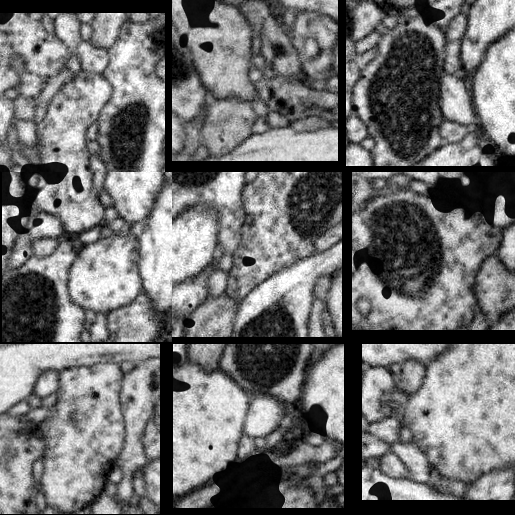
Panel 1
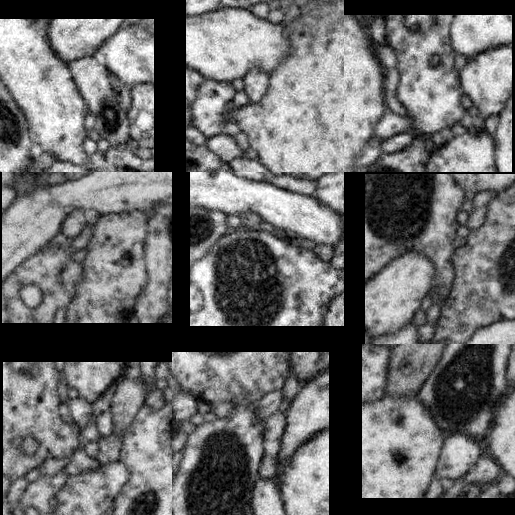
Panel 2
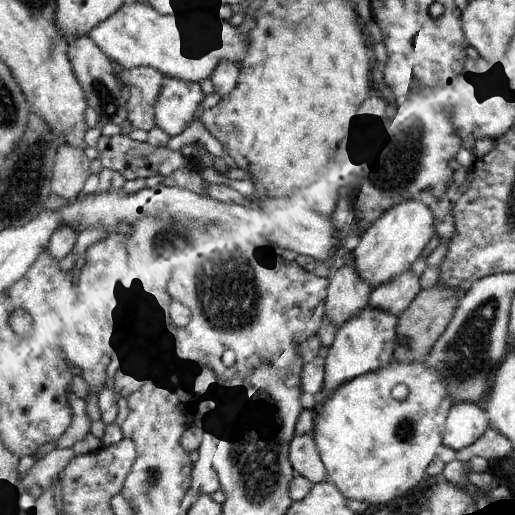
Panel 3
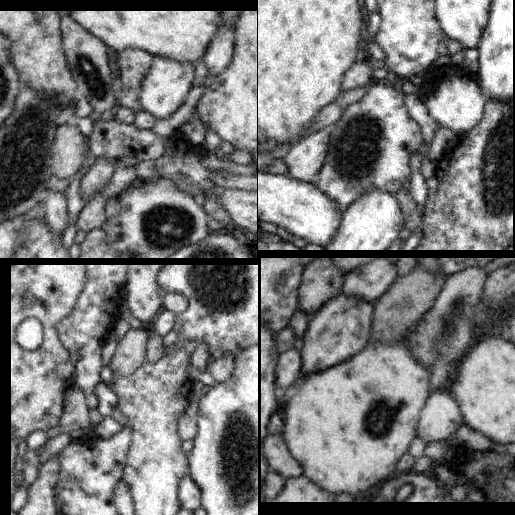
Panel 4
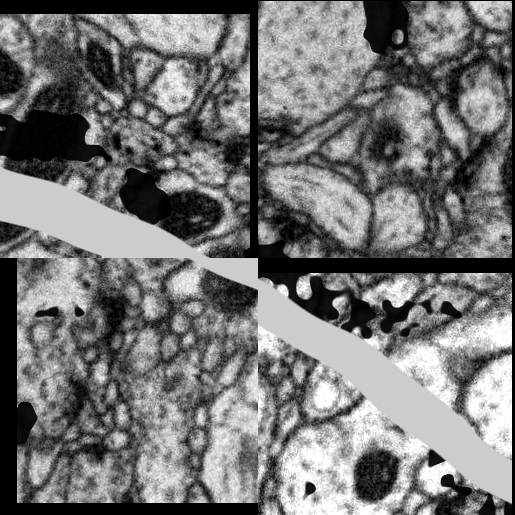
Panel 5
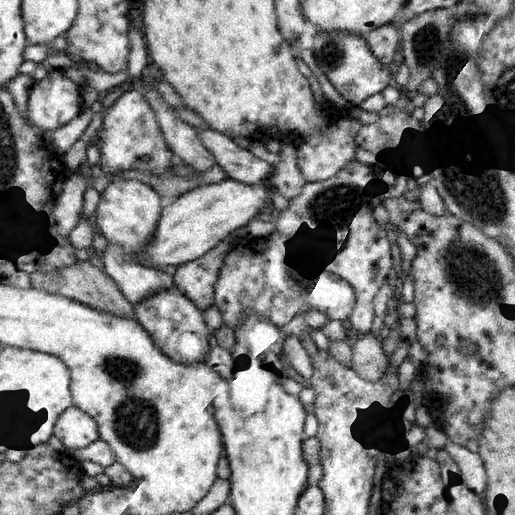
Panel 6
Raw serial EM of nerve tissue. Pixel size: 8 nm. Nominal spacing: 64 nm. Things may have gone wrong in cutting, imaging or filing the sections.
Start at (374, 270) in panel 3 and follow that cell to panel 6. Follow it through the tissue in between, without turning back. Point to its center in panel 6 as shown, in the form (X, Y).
(126, 214)

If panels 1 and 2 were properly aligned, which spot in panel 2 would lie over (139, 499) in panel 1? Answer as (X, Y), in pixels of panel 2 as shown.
(162, 388)

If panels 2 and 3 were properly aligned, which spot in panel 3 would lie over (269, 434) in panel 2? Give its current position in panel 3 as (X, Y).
(306, 386)

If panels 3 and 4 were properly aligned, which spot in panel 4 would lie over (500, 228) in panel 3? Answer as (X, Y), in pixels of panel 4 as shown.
(467, 227)

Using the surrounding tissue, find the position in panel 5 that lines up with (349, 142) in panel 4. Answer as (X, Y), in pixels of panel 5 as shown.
(377, 140)

